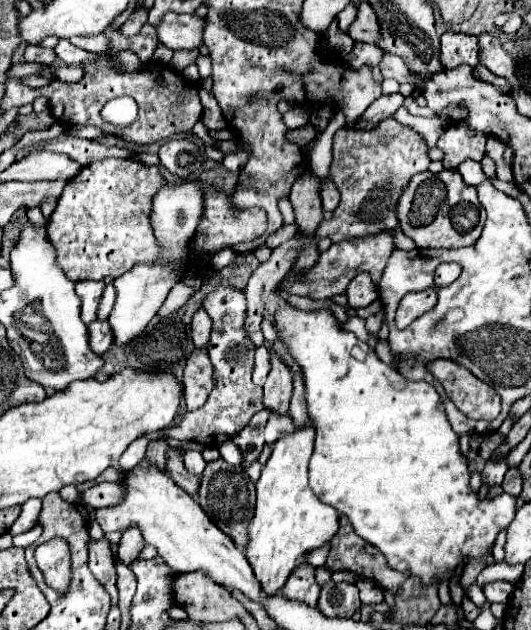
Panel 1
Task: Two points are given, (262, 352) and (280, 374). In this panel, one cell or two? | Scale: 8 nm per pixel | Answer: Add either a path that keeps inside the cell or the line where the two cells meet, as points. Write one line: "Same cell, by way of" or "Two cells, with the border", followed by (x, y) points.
Two cells, with the border (263, 387), (263, 385), (266, 383), (266, 378), (268, 377), (268, 374), (271, 370), (271, 354), (269, 353), (269, 348)

